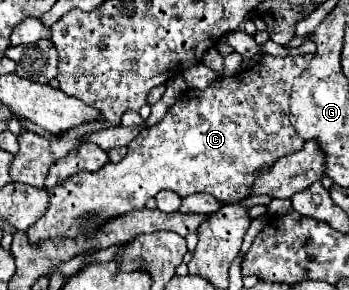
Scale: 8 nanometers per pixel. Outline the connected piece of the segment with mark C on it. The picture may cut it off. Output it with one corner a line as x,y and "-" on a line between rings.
264,54
256,66
234,76
218,76
206,90
186,90
156,126
142,130
140,136
128,144
128,152
118,164
108,162
98,172
78,172
64,180
64,184
52,188
48,210
28,228
28,242
38,244
46,238
72,238
80,232
94,232
112,216
144,208
146,200
154,198
162,190
172,190
178,196
208,192
224,204
246,200
260,170
268,170
278,158
298,152
304,146
304,140
300,140
290,124
288,112
292,82
308,66
310,58
312,56
280,58

